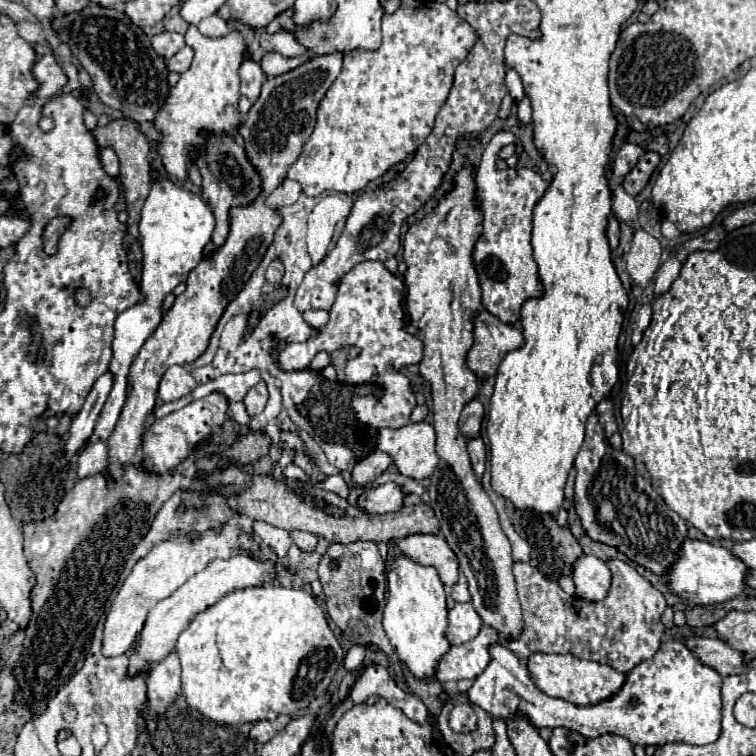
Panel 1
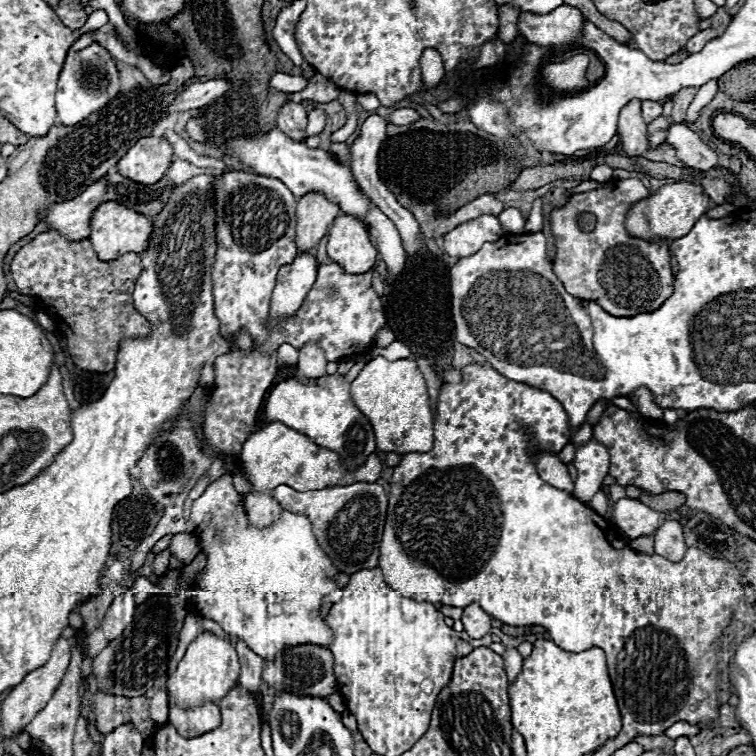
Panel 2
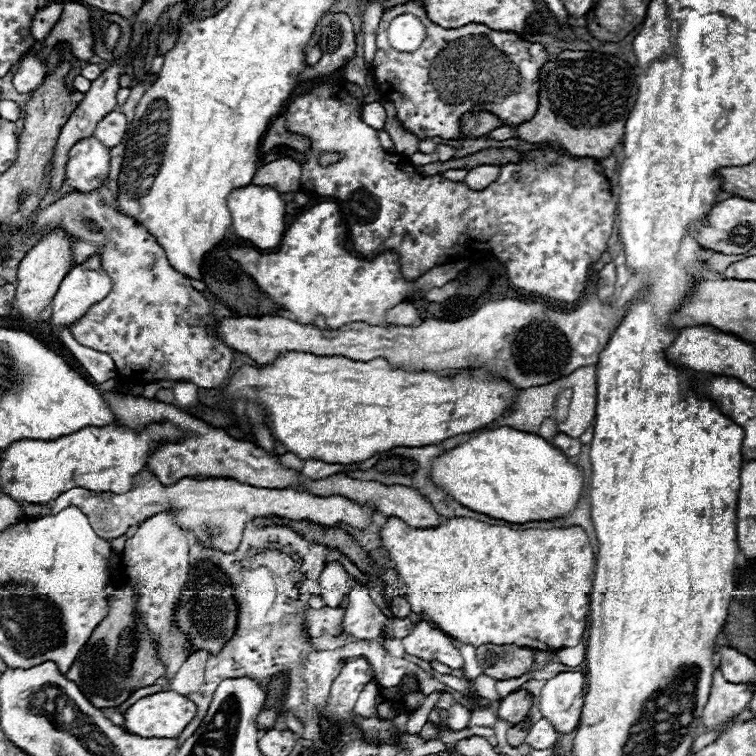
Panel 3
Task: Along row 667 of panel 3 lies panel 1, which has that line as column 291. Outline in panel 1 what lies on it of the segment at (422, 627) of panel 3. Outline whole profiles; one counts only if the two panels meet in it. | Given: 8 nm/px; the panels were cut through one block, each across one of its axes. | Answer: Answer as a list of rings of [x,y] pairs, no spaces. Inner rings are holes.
[[[280,450],[280,466],[282,466],[282,468],[286,468],[288,464],[292,464],[292,460],[294,460],[294,456],[296,456],[298,452],[300,452],[300,454],[304,454],[304,456],[308,456],[308,458],[310,458],[310,462],[312,462],[312,466],[314,466],[314,468],[318,468],[318,464],[314,462],[314,456],[306,454],[304,450]]]

